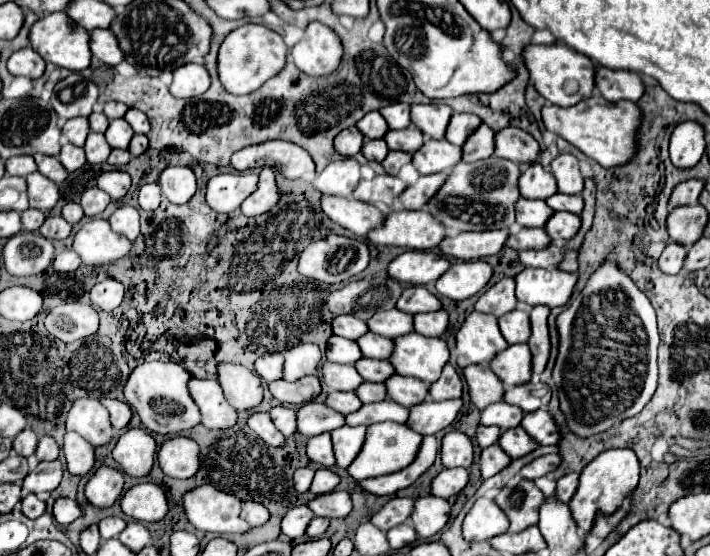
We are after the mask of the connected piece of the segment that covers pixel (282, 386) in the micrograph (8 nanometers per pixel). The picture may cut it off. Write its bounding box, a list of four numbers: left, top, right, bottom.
[269,376,321,404]

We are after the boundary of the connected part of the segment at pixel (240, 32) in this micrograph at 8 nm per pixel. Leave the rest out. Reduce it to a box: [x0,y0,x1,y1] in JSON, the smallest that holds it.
[217,24,289,94]

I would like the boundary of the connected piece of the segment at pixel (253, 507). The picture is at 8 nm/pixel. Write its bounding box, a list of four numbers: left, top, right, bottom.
[241,502,269,528]

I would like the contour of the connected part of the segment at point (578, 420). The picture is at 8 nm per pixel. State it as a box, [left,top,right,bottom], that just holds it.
[553,260,657,436]

